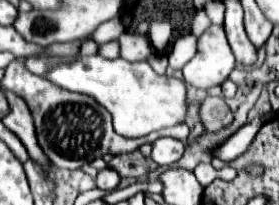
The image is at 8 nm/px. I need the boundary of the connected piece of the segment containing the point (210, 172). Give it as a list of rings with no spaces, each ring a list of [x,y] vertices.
[[[199,164],[195,170],[193,170],[195,178],[199,180],[201,186],[207,186],[209,182],[213,182],[217,178],[217,170],[211,166],[211,164]]]

